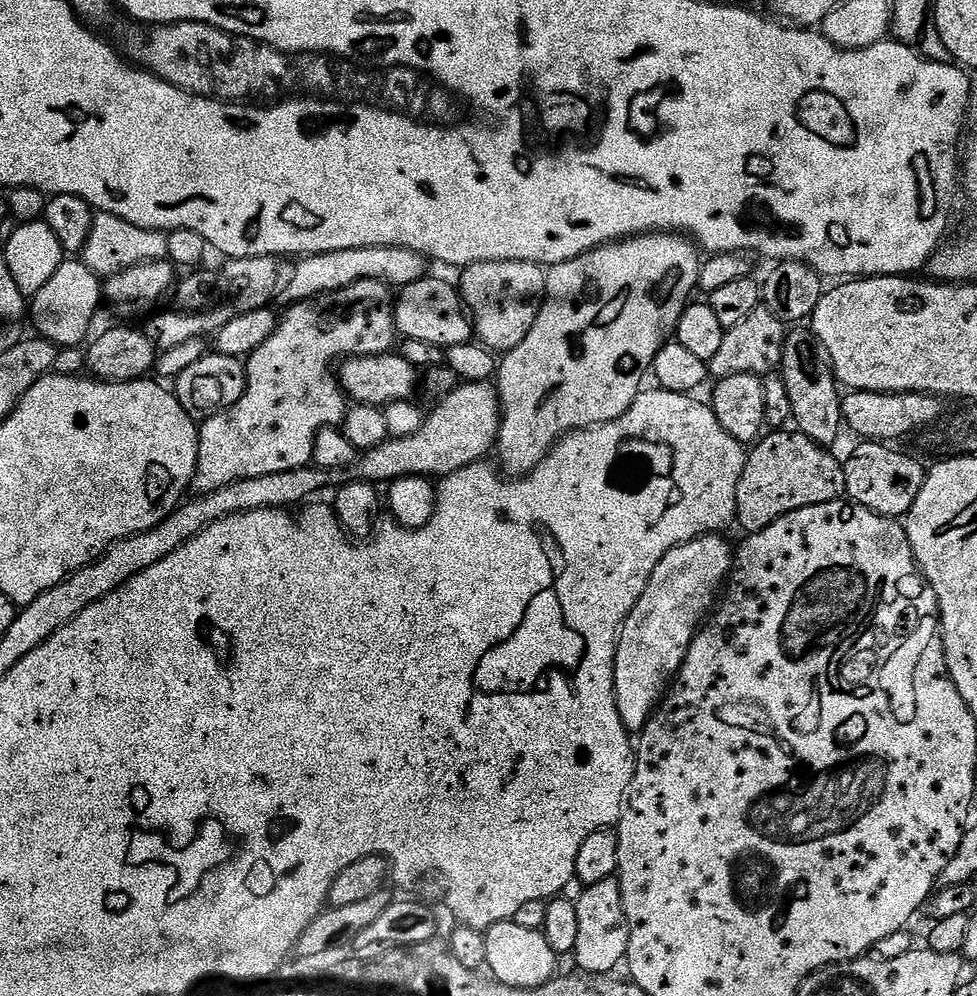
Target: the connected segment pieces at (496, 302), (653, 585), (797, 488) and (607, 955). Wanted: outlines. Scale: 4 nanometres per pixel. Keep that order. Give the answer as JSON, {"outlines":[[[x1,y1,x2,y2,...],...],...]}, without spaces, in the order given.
{"outlines":[[[513,260,478,262,463,269,459,273,458,291,465,309,470,313,475,339,497,354,514,350,514,346,518,346,522,338,530,334,534,318,538,318,545,275,541,265]],[[720,534,699,536,671,548,666,558,654,566,654,574,650,574,642,598,638,598,634,610,630,610,620,626,614,690,618,714,629,733,639,733,663,701,670,685,677,679,692,639,713,611,718,593,725,587,732,571,734,548,724,538]],[[772,430,751,445,736,495,736,520,745,528,743,531,748,534,761,532,763,528,770,526,777,518,788,512,841,499,846,493,844,466,828,452,831,451,827,447,816,444,799,430]],[[619,879,594,882,584,889,576,903,578,910,578,942,574,959,581,973,612,974,616,967,625,963,628,954,628,919,622,906,622,890]]]}

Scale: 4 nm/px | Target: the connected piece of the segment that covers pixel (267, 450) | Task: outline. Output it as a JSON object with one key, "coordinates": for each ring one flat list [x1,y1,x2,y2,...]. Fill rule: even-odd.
{"coordinates":[[354,282,354,286,346,286,346,290,303,300,291,305,285,312,288,313,279,317,270,338,266,338,266,342,262,342,262,346,258,346,258,350,246,358,248,381,242,398,238,398,238,402,234,402,234,406,222,414,199,425,198,462,192,479,192,488,197,493,222,490,222,486,230,486,230,482,242,482,246,478,262,478,266,474,282,474,286,470,309,467,316,435,324,428,343,425,344,414,350,407,340,388,334,365,341,358,349,356,383,356,391,353,398,340,394,292,382,282]]}

